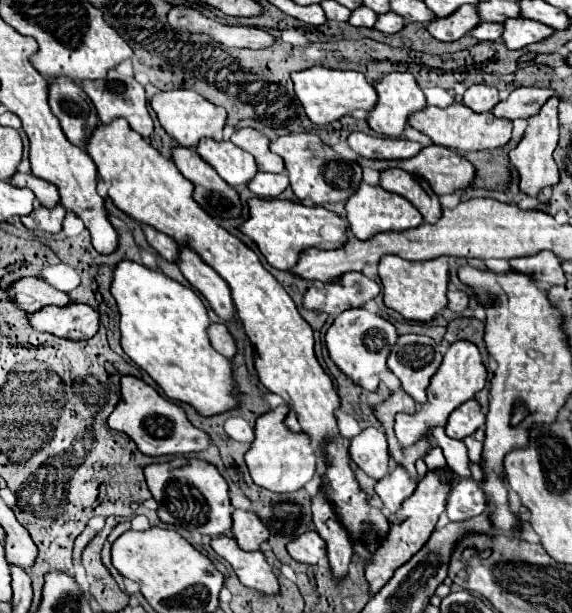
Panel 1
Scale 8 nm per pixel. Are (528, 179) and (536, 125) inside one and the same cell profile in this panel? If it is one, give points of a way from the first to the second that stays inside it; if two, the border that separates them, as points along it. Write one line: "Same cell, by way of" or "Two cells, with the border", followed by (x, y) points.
Same cell, by way of (525, 171)

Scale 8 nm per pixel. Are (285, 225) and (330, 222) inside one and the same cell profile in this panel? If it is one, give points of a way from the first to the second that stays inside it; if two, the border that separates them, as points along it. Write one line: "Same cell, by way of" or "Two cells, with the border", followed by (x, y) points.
Same cell, by way of (301, 222), (315, 224)

